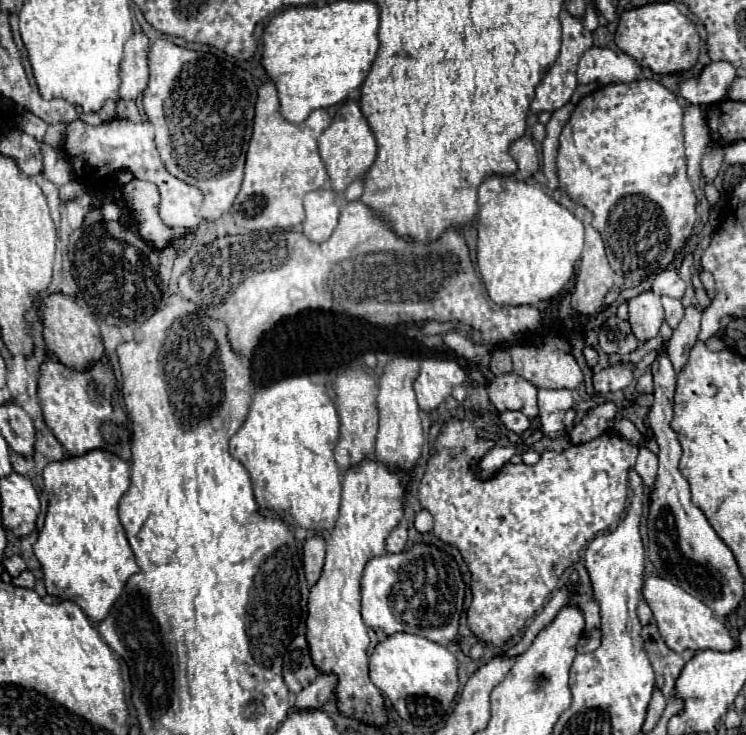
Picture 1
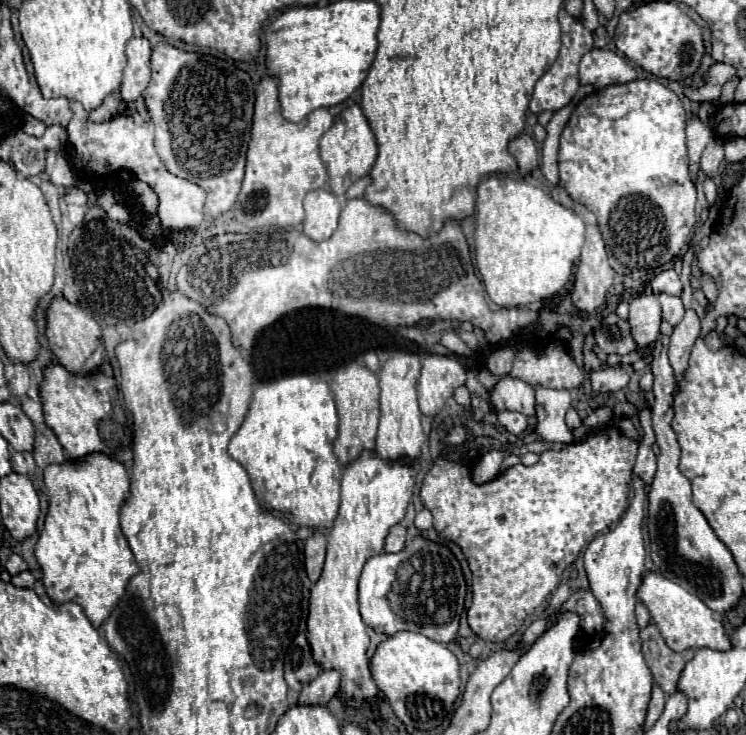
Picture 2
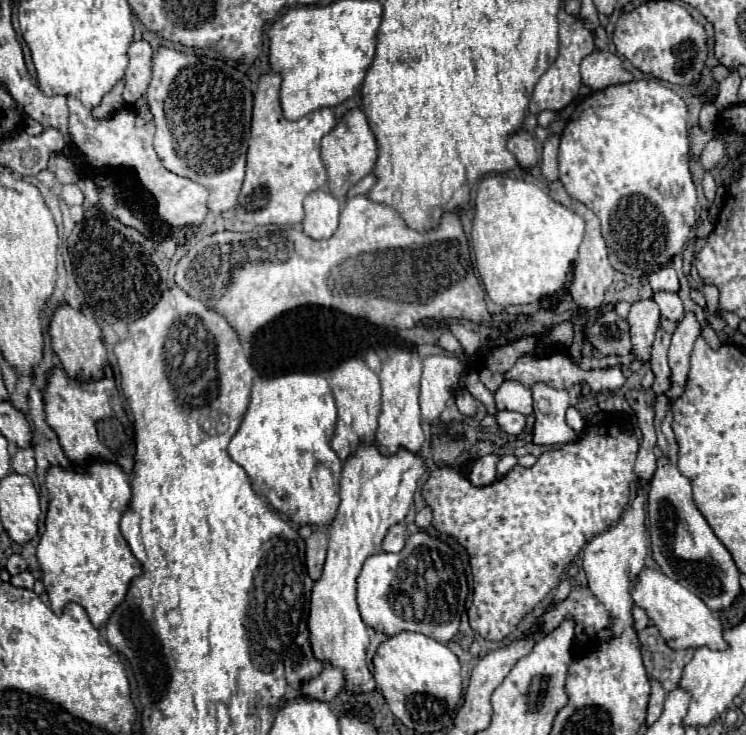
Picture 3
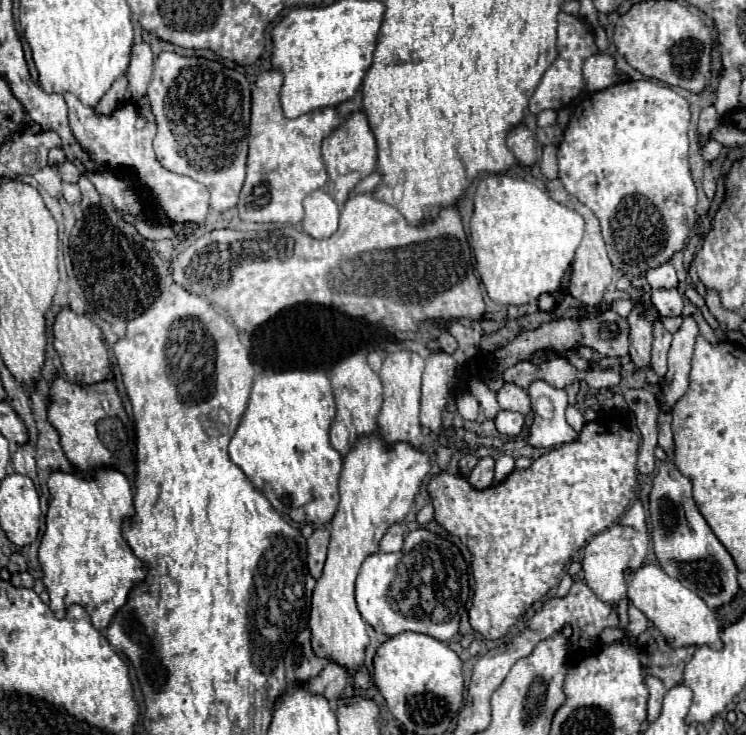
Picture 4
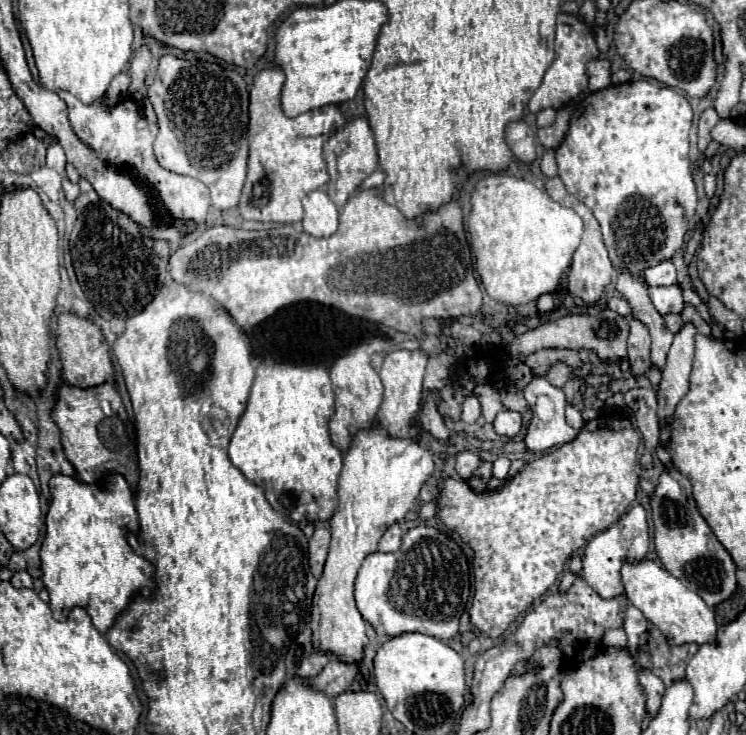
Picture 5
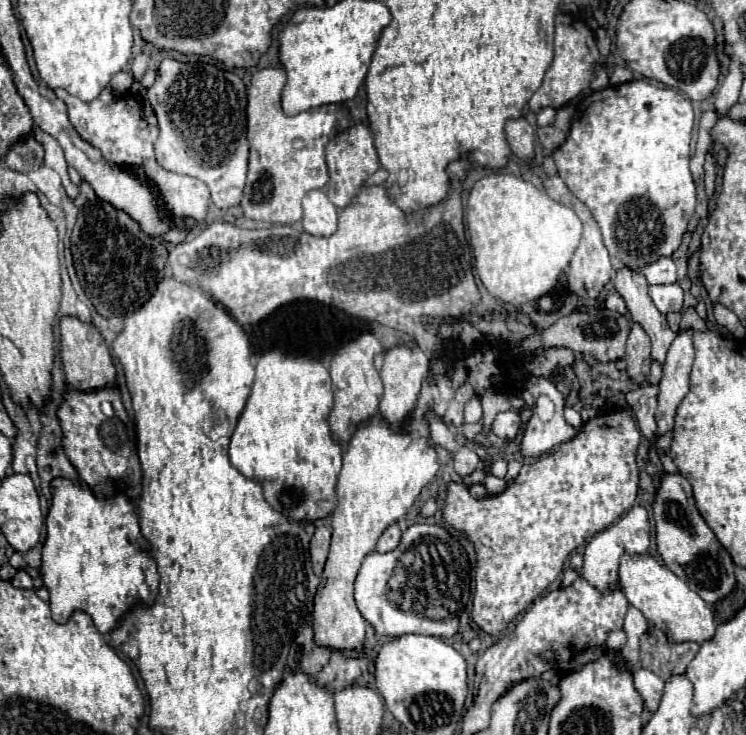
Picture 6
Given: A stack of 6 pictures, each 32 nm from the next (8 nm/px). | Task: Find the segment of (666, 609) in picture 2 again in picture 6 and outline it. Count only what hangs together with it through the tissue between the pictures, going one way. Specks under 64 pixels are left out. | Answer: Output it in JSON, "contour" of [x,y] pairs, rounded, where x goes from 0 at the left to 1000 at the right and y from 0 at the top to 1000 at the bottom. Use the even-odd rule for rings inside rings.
{"contour":[[[834,754],[831,759],[831,800],[842,819],[863,833],[863,838],[879,849],[901,873],[946,873],[957,865],[960,849],[954,830],[946,819],[925,803],[895,770],[885,767],[869,754]]]}

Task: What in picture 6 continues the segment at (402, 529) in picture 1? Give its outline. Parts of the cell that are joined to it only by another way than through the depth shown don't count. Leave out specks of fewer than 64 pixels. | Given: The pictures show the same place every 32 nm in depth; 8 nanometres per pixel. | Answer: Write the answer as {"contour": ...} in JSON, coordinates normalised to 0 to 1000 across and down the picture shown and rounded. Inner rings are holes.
{"contour":[[[525,713],[515,721],[515,727],[507,732],[507,740],[504,740],[504,748],[507,751],[523,751],[528,748],[528,743],[534,743],[534,732],[536,732],[536,718],[534,713]]]}

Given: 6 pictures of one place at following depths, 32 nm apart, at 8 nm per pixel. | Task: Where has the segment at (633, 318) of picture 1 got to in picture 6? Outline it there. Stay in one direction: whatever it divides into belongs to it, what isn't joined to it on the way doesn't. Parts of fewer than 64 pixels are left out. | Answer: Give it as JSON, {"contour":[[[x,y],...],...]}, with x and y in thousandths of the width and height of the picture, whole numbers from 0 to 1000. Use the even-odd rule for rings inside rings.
{"contour":[[[847,441],[847,452],[839,468],[839,509],[850,522],[861,522],[866,520],[869,509],[871,509],[871,460],[869,454],[861,449],[861,444]]]}

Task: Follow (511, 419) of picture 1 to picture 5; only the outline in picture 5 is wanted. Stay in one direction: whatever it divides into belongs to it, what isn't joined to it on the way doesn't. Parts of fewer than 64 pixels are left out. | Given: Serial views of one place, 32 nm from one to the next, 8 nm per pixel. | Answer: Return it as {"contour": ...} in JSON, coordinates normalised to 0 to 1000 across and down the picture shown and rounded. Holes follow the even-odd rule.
{"contour":[[[676,558],[665,566],[662,571],[662,588],[670,593],[681,593],[689,596],[700,582],[700,566],[694,561],[686,558]]]}

